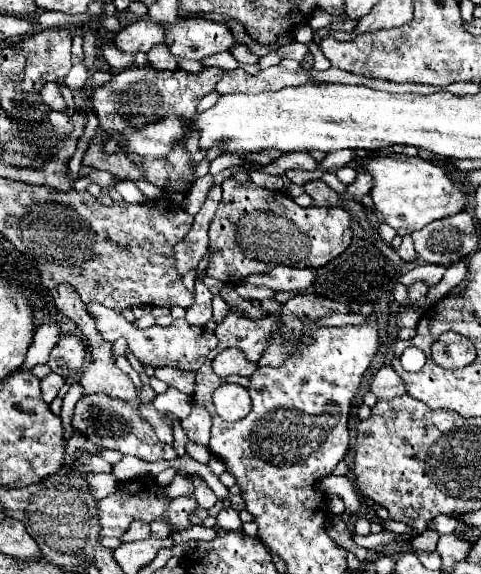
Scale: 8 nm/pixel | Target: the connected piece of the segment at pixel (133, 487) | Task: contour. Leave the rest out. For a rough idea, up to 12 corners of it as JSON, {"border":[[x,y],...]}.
{"border":[[149,477],[121,481],[97,503],[101,535],[121,537],[133,521],[165,517],[191,527],[193,495],[171,499]]}

